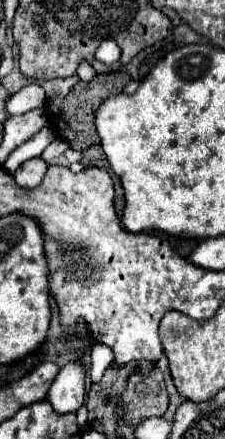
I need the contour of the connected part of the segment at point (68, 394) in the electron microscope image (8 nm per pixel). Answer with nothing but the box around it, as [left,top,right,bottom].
[46,358,86,412]

